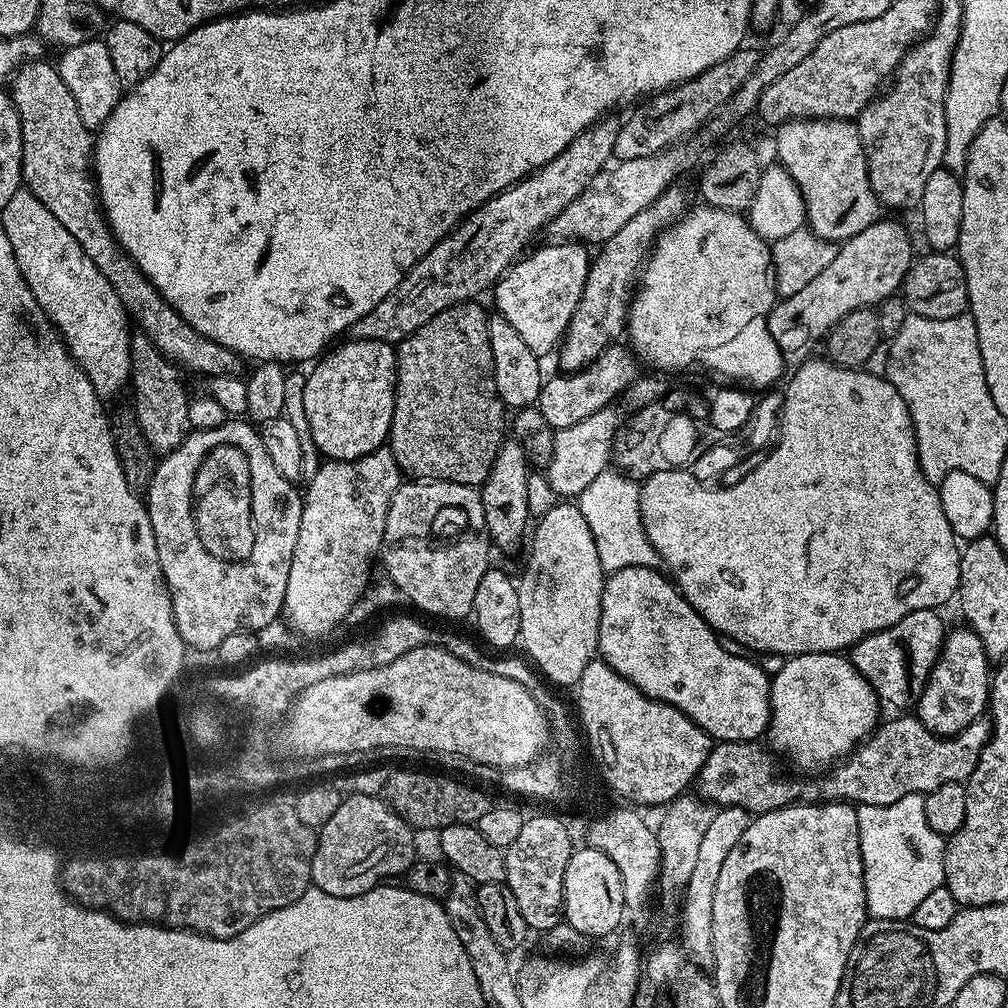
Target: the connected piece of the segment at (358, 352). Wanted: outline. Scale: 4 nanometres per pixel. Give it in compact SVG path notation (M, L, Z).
M348 338L340 343L323 358L317 359L314 364L316 369L307 373L305 390L302 393L304 420L308 423L307 435L310 437L311 447L313 444L324 458L357 460L381 447L388 439L396 397L396 348L381 340Z

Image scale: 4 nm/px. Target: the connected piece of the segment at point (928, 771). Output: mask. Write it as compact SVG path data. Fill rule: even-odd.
M896 714L893 720L887 720L835 767L811 778L779 772L777 757L767 747L764 749L763 743L750 740L717 743L700 771L699 795L713 805L738 806L750 814L782 810L791 804L835 800L856 806L890 806L890 802L898 802L898 798L906 794L927 794L938 790L938 786L967 782L970 774L974 774L974 766L982 756L986 742L992 737L992 722L987 715L970 722L970 726L956 736L939 736L926 730L914 714Z

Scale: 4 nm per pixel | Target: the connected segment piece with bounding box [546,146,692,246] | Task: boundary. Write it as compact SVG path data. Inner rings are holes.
M673 146L664 152L659 152L646 158L630 158L613 163L599 172L594 182L558 218L548 223L546 232L556 242L579 242L585 246L605 244L638 210L646 210L654 198L658 198L668 188L677 183L676 180L692 164L692 156L684 146ZM593 244L593 245L592 245Z

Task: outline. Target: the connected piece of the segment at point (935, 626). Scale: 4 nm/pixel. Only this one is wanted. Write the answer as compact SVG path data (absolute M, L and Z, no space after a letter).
M930 608L914 610L914 614L906 614L902 622L894 622L894 626L862 638L850 649L852 665L872 683L885 705L893 704L896 710L910 710L919 702L932 667L944 648L946 627L936 615Z

